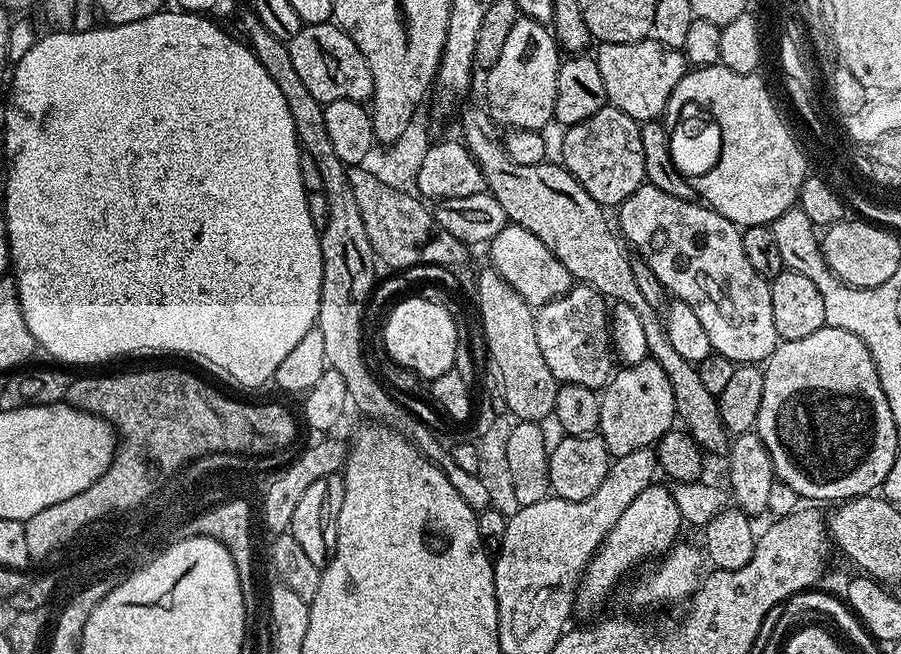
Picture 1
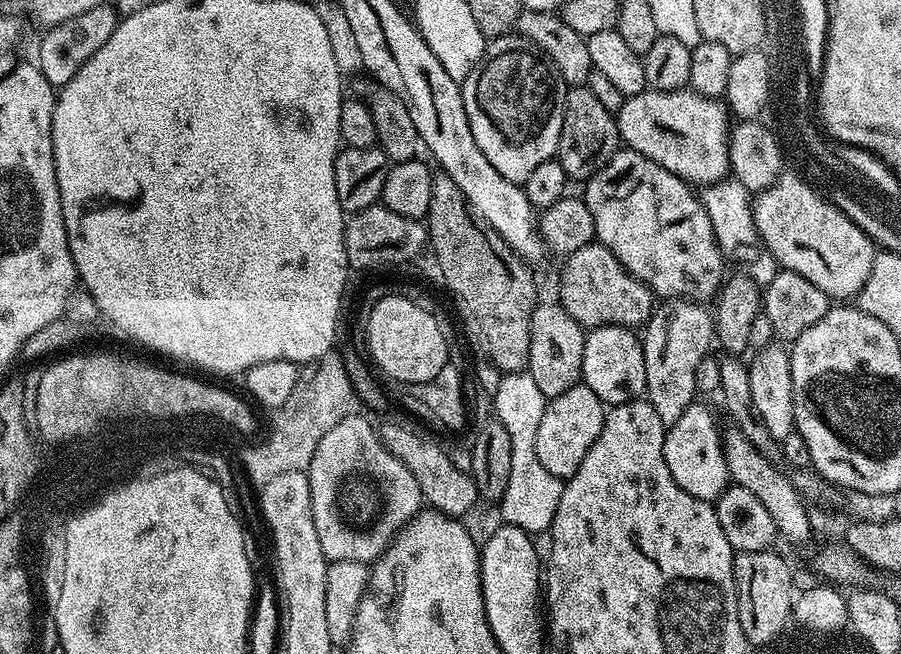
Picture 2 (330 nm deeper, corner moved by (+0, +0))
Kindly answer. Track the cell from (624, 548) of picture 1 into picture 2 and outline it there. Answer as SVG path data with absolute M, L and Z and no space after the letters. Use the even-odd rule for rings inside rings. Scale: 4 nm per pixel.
M693 402L684 411L678 422L667 425L664 434L662 454L666 458L667 469L682 490L696 499L715 502L730 486L728 457L724 451L722 427L716 416L701 402Z

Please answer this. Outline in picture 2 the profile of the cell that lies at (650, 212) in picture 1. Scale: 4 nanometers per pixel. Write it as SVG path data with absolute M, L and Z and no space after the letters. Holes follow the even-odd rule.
M624 146L613 154L610 162L598 170L583 185L582 199L594 214L596 240L622 262L622 266L635 280L641 280L656 298L715 297L725 279L726 261L716 245L708 211L688 181L670 174L658 162L650 162L642 154Z

